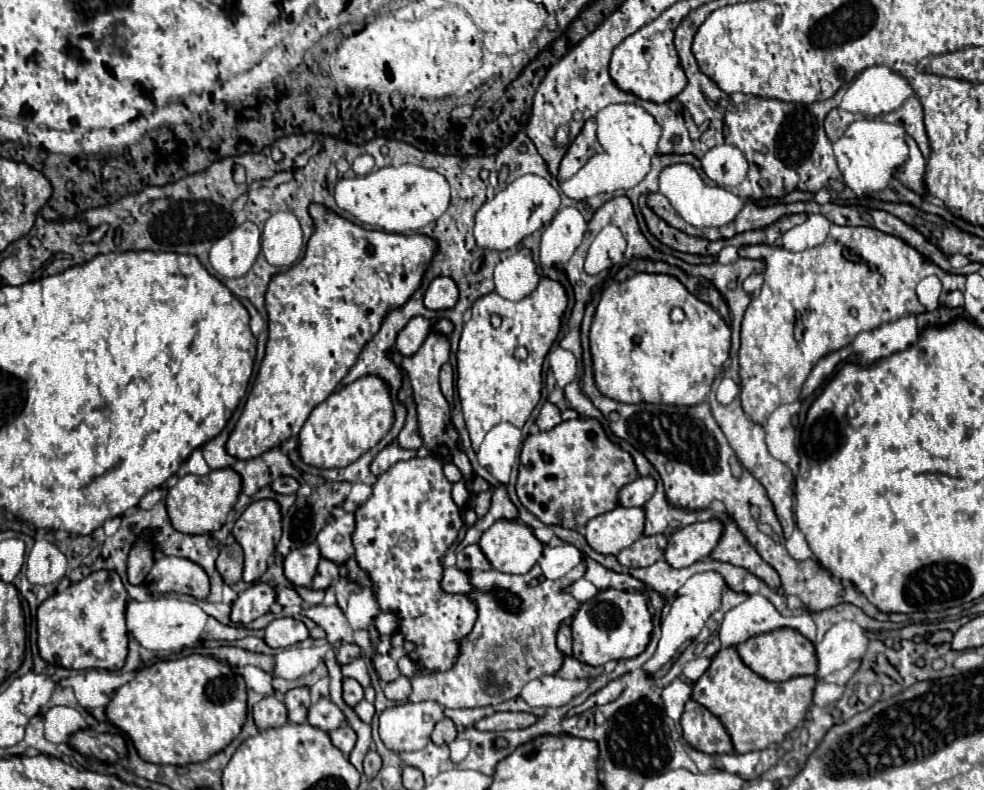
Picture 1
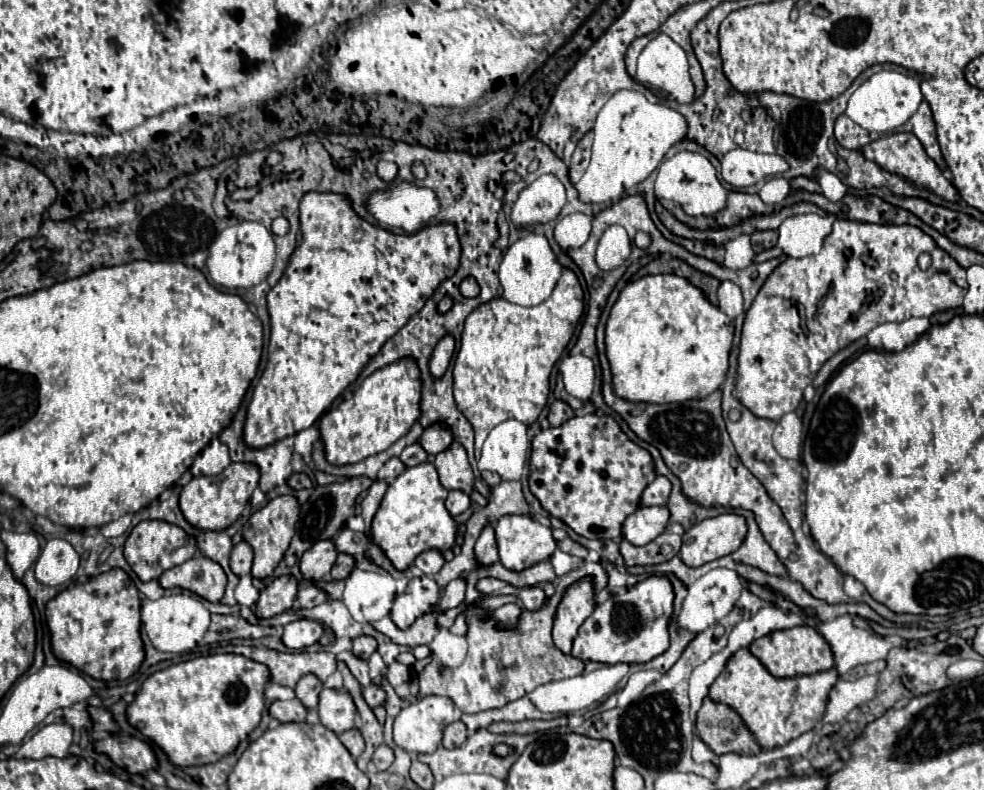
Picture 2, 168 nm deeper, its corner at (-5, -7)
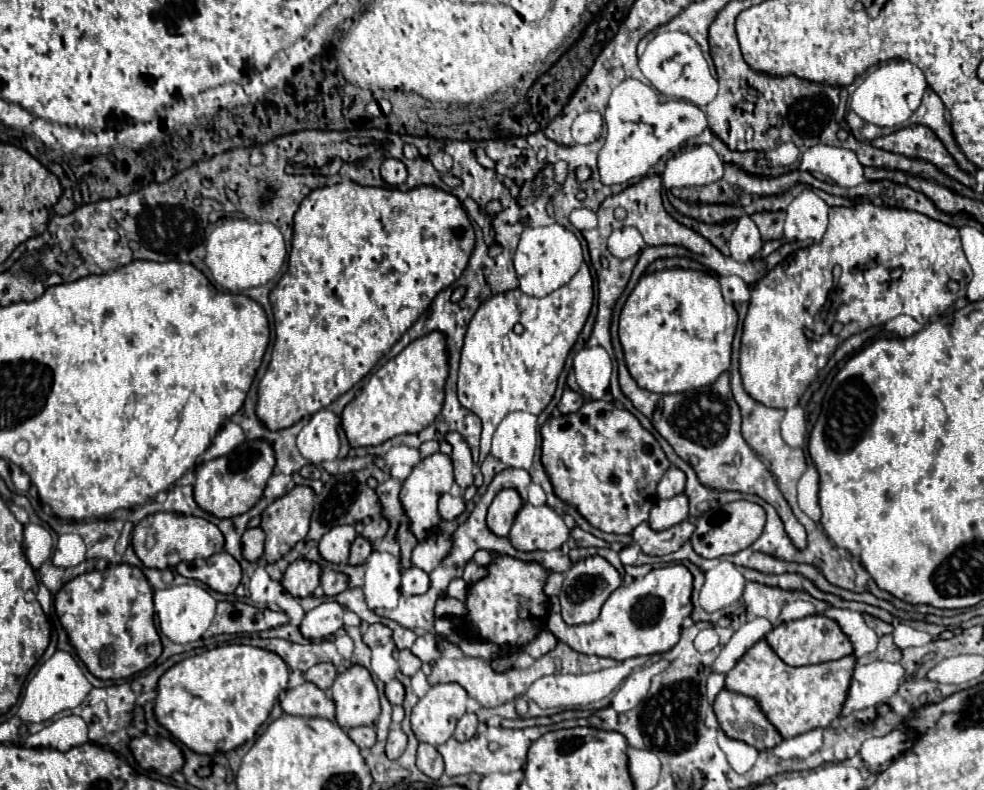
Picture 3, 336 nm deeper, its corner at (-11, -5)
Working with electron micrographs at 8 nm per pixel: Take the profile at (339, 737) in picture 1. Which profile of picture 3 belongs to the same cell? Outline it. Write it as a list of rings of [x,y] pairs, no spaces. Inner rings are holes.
[[[355,727],[355,729],[349,729],[347,735],[349,735],[351,741],[353,741],[357,747],[361,747],[361,749],[373,747],[375,741],[377,741],[375,729],[371,729],[371,727]]]

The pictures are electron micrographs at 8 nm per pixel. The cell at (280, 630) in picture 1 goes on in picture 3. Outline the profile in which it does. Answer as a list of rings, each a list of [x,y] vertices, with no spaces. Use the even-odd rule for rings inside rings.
[[[325,601],[309,611],[301,623],[301,633],[307,639],[325,639],[343,627],[343,605],[337,601]]]

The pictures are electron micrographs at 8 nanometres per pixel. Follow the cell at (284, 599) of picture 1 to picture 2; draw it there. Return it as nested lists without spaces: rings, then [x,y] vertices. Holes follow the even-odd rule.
[[[308,582],[299,585],[297,603],[299,603],[299,607],[301,607],[301,609],[317,607],[317,605],[325,603],[327,599],[329,599],[329,597],[327,597],[323,591],[319,591],[319,589],[315,587],[315,584]]]

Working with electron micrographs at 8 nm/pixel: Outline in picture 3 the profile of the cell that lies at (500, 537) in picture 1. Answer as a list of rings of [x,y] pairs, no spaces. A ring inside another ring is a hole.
[[[525,503],[515,517],[509,539],[519,551],[551,551],[569,539],[569,527],[553,507]]]

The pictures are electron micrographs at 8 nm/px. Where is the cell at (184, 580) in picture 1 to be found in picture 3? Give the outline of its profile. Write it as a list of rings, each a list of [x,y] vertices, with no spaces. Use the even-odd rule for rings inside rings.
[[[227,551],[215,553],[209,559],[195,559],[179,563],[177,571],[183,577],[197,579],[219,593],[233,593],[241,581],[241,565]]]

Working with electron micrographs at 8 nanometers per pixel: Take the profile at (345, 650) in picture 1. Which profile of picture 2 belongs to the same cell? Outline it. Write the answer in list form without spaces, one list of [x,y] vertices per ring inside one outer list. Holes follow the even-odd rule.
[[[361,635],[357,639],[353,639],[353,655],[359,659],[369,659],[369,655],[377,649],[377,641],[373,637]]]

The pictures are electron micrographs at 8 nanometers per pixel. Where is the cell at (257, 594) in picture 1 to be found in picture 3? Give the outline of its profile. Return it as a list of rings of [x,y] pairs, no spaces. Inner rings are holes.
[[[297,559],[287,567],[281,583],[287,593],[295,597],[307,597],[307,595],[313,595],[313,591],[317,589],[319,577],[321,577],[319,563]]]

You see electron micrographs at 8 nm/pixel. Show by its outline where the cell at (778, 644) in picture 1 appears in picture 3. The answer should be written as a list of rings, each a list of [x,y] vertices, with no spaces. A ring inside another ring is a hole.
[[[809,615],[797,621],[787,621],[777,625],[773,631],[767,633],[767,643],[773,647],[773,651],[793,667],[801,665],[811,665],[811,663],[825,663],[825,661],[835,661],[845,655],[851,655],[851,641],[849,637],[839,629],[837,621],[829,619],[827,615]]]

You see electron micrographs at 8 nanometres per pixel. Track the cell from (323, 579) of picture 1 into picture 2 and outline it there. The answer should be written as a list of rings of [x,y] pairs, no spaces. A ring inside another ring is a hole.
[[[339,553],[337,555],[337,561],[333,565],[333,571],[331,571],[331,581],[343,581],[349,577],[349,571],[355,567],[355,561],[351,555],[345,555],[345,553]]]

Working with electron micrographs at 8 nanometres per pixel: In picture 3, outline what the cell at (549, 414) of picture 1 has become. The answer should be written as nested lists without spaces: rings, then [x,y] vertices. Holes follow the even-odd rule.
[[[567,387],[565,393],[563,393],[563,397],[561,397],[561,401],[559,401],[559,411],[561,411],[563,415],[575,413],[575,411],[581,409],[581,405],[583,405],[583,395],[579,395],[579,393],[575,393],[575,391],[571,391],[571,389]]]

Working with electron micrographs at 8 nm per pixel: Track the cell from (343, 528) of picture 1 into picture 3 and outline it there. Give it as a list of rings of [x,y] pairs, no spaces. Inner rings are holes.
[[[379,515],[379,517],[373,517],[369,523],[365,523],[365,529],[363,529],[363,537],[367,537],[369,541],[377,541],[377,539],[383,539],[385,533],[389,529],[389,521]]]

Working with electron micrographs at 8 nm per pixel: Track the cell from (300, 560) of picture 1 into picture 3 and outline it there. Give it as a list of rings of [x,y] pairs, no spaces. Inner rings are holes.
[[[337,525],[335,529],[327,531],[319,541],[319,551],[323,559],[327,559],[329,563],[347,563],[349,547],[355,537],[357,531],[353,525]]]

